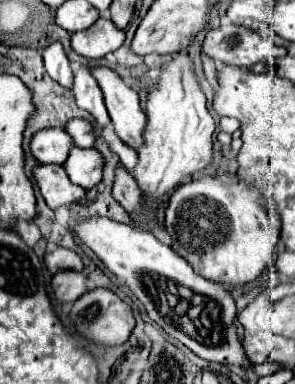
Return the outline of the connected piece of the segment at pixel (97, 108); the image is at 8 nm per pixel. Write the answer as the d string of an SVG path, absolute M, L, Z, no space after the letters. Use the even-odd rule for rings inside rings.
M76 66L74 68L74 86L72 92L76 96L76 104L84 110L88 110L96 122L104 128L110 120L106 106L104 106L104 94L98 88L98 82L94 80L92 72L86 66Z

